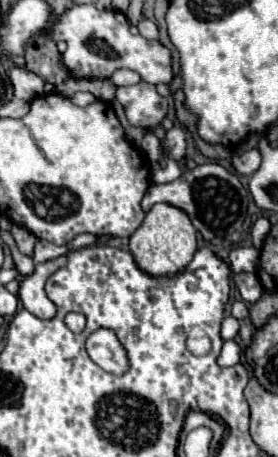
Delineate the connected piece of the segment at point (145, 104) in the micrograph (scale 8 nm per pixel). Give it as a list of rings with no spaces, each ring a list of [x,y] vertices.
[[[146,82],[118,88],[116,100],[124,106],[128,122],[146,130],[154,130],[168,112],[168,100],[156,92],[154,84]]]

